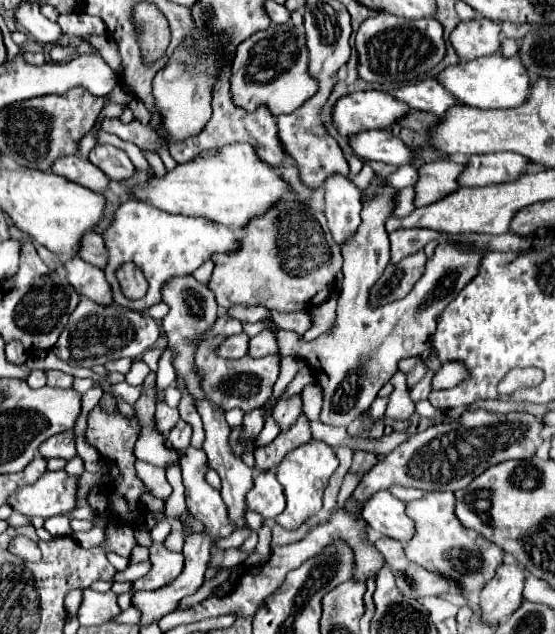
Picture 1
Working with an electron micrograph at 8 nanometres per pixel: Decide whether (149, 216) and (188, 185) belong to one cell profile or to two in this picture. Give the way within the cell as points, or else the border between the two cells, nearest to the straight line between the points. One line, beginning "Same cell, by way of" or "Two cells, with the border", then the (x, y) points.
Two cells, with the border (134, 200), (149, 202), (157, 207), (157, 209), (162, 209), (167, 213), (189, 217), (204, 217), (209, 219), (209, 221), (226, 225)

